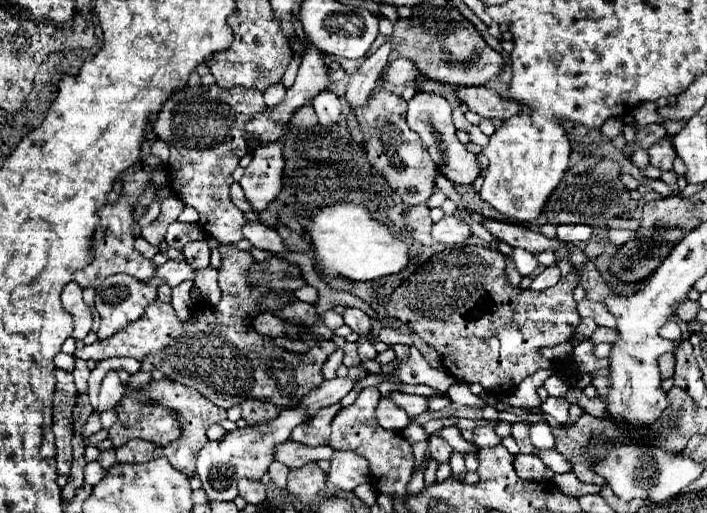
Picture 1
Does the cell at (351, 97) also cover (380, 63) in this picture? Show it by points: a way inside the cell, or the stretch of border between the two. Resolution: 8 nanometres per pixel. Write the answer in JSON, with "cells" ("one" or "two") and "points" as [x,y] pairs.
{"cells":"one","points":[[371,78]]}

